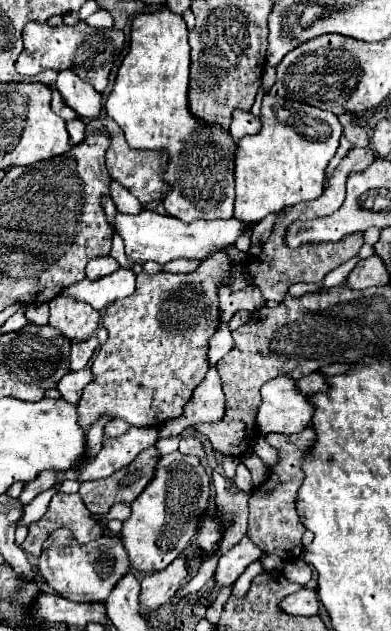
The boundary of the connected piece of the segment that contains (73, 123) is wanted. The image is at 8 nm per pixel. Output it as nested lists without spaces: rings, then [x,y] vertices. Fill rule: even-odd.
[[[82,118],[68,120],[68,122],[66,122],[66,128],[68,128],[68,134],[70,134],[70,138],[72,138],[72,144],[78,144],[78,142],[84,140],[84,128],[86,128],[86,124],[84,124]]]

